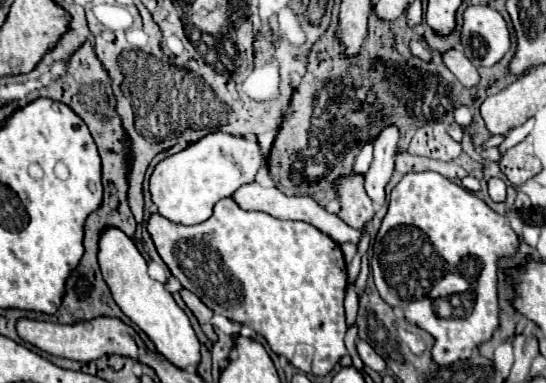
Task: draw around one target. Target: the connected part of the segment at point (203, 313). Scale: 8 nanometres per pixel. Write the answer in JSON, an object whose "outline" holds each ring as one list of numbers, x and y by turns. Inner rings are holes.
{"outline":[[182,289,182,291,180,291,180,297,182,297,184,303,188,305,188,309,196,315,196,319,198,319,202,331,206,333,206,337,214,341,214,339,216,339,216,333,214,333,214,329,212,329,212,325,210,325,210,319,212,319,214,313,212,313,192,291,188,291,188,289]]}

